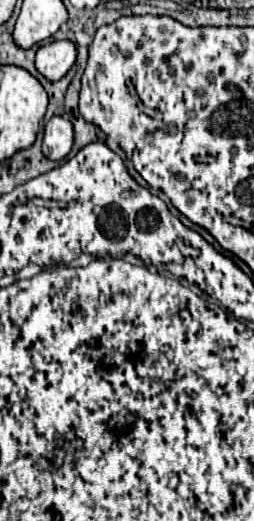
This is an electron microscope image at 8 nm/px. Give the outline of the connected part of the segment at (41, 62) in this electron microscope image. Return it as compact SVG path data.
M52 41L38 49L34 63L48 81L58 81L76 63L76 45L72 41Z

